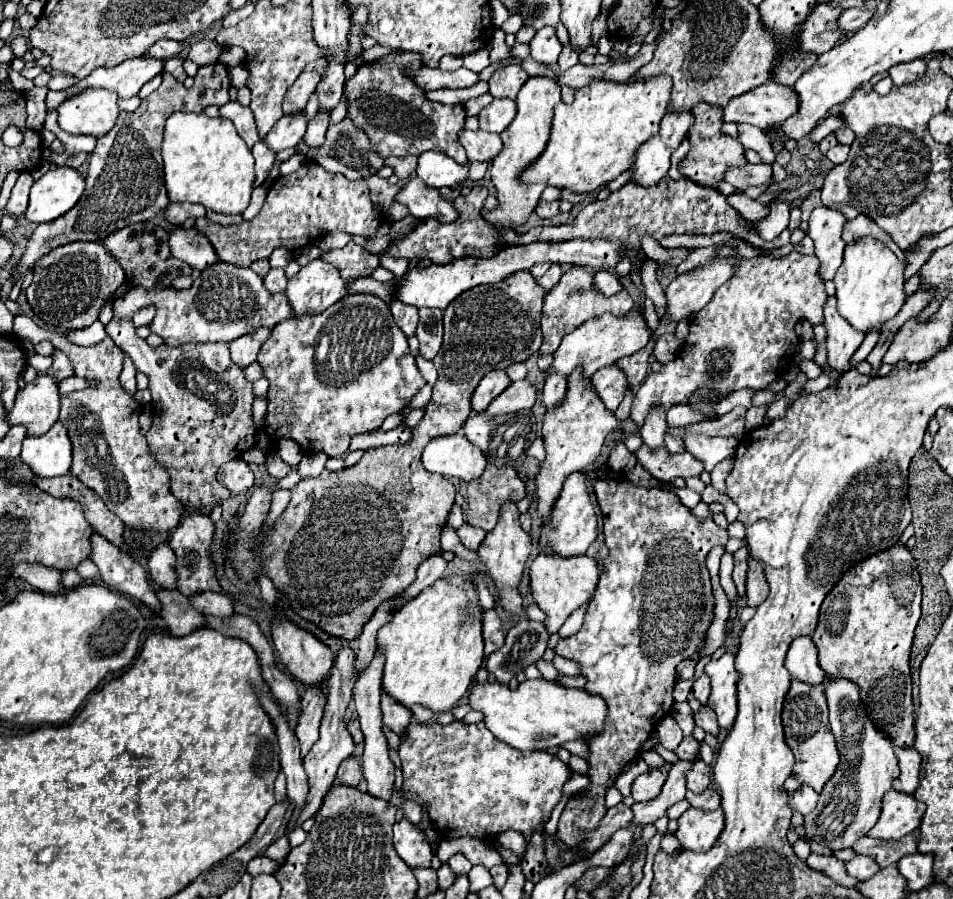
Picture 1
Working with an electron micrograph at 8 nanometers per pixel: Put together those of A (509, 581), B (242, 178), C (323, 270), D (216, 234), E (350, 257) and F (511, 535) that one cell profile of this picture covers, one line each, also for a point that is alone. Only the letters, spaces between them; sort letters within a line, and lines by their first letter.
A F
B
C
D
E

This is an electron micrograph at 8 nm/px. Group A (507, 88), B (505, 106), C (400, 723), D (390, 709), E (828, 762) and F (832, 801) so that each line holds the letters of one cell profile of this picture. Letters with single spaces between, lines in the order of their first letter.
A
B
C D
E
F

